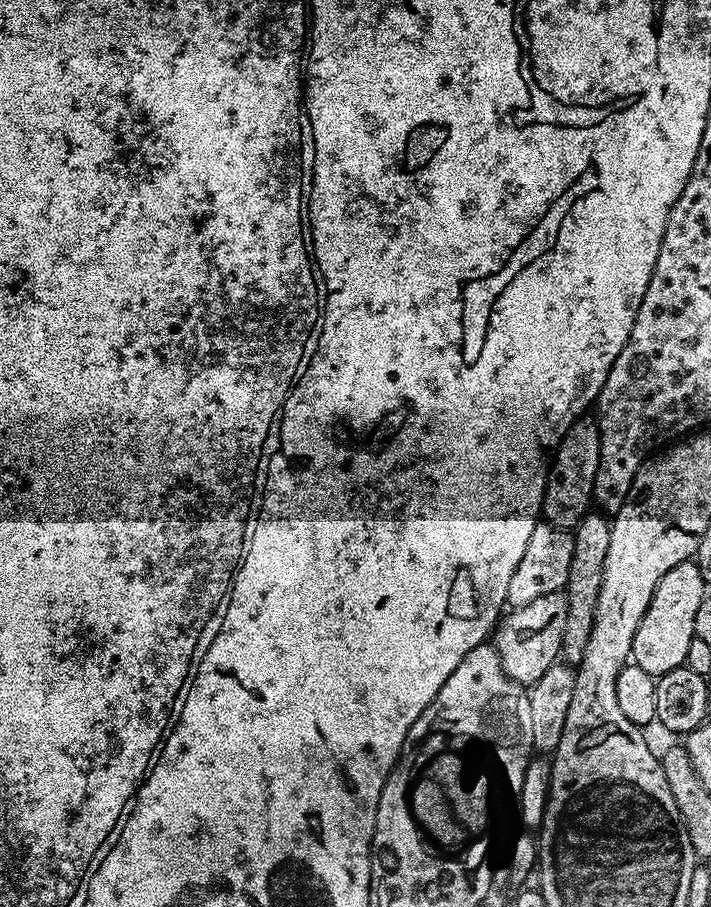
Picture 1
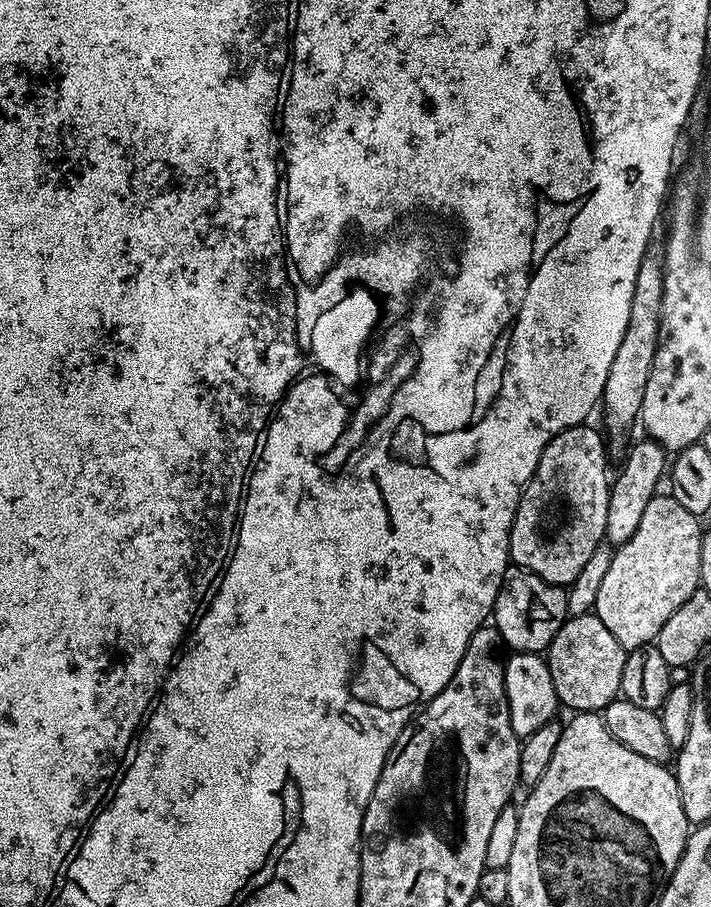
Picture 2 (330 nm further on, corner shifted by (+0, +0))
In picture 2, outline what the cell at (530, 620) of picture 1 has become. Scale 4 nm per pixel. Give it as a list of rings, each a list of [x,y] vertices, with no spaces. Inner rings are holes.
[[[641,438],[635,444],[636,441],[625,451],[622,457],[624,465],[621,466],[620,473],[617,476],[615,473],[610,480],[604,539],[613,546],[626,543],[634,534],[634,530],[638,530],[638,522],[642,522],[642,514],[646,506],[661,491],[660,479],[663,476],[665,479],[666,469],[670,464],[669,453],[665,452],[664,447],[657,440]]]

